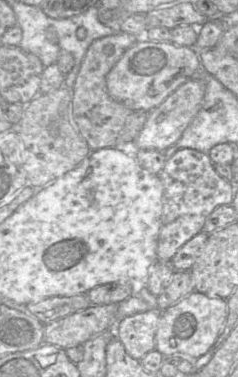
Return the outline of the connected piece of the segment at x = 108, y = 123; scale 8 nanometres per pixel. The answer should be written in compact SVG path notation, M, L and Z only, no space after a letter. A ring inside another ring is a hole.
M116 33L97 39L90 45L82 61L76 81L71 89L72 118L77 130L91 150L115 147L118 144L118 135L126 118L133 112L108 94L106 76L123 54L139 40L140 38L127 33Z

